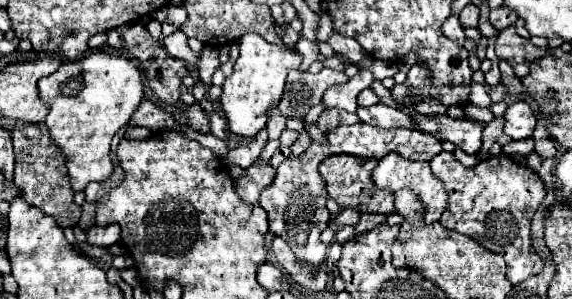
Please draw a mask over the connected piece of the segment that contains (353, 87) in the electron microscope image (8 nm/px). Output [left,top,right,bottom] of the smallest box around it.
[323,69,373,113]

